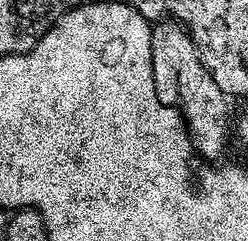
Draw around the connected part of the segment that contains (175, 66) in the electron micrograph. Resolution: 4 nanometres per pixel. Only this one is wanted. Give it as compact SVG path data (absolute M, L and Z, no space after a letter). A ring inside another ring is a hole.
M159 20L154 23L151 31L151 63L157 100L181 111L187 131L191 133L195 153L200 158L219 160L227 146L227 121L231 118L227 94L199 59L199 47L184 26L174 20Z

